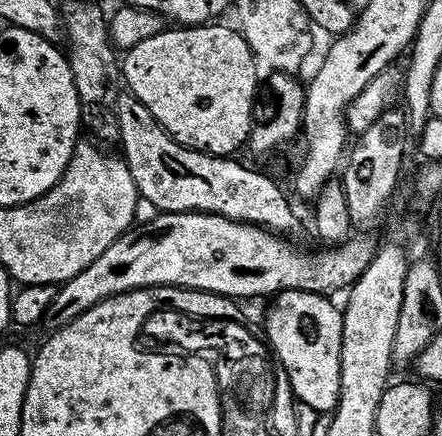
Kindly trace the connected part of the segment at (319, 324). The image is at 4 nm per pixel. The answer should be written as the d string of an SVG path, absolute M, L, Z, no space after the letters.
M281 290L271 299L272 307L264 318L263 329L271 353L287 375L287 385L293 392L296 402L308 404L317 412L335 410L340 395L340 353L342 352L342 320L341 307L332 303L331 297L315 294L313 290Z

